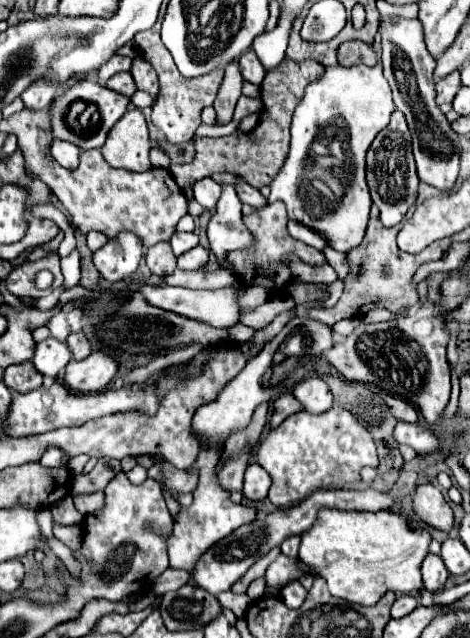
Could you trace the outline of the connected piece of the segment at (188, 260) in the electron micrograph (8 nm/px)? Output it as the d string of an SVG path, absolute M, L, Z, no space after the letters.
M198 245L192 251L188 251L182 257L178 257L178 269L198 271L198 269L202 269L208 263L208 255L210 255L210 251L206 247Z

